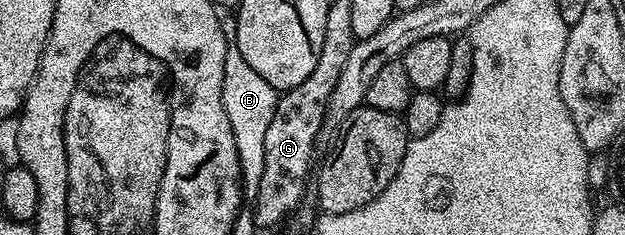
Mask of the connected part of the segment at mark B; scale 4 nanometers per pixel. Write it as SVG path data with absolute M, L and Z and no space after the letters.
M237 18L222 19L222 28L227 42L224 57L224 85L222 86L222 100L224 113L228 113L228 125L232 125L232 137L236 137L236 153L240 157L240 180L242 194L247 200L253 201L260 189L260 177L264 174L264 137L268 125L272 121L272 113L276 113L279 92L274 90L240 53L237 43L233 42L238 28Z

